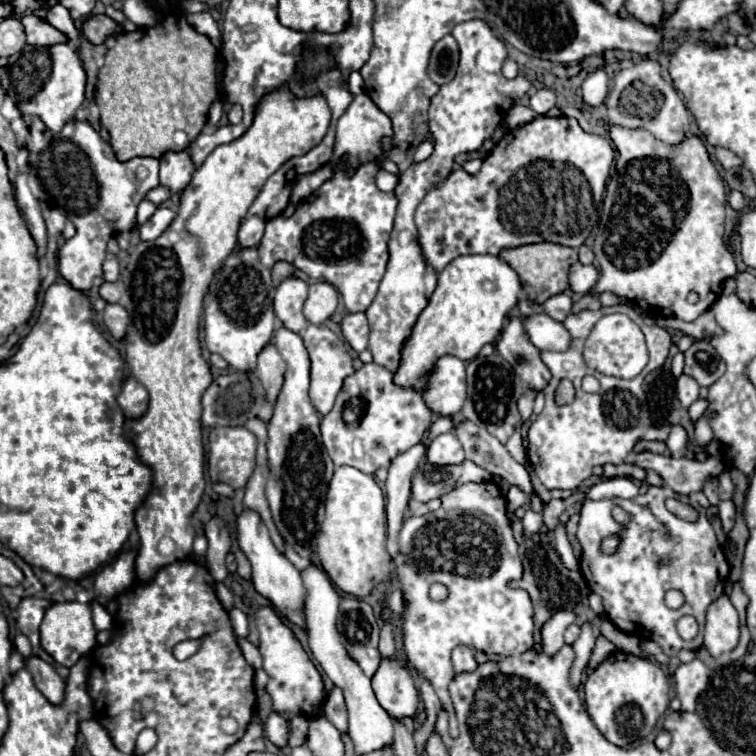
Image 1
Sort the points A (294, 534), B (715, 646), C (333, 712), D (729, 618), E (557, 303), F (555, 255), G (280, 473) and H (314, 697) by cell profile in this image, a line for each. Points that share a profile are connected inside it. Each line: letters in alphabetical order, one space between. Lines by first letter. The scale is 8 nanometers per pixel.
A G
B D
C
E
F
H

